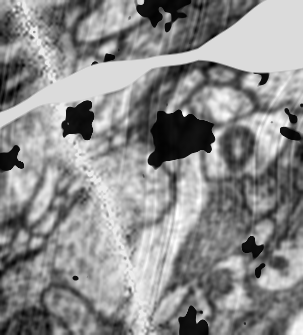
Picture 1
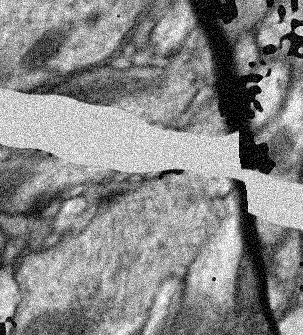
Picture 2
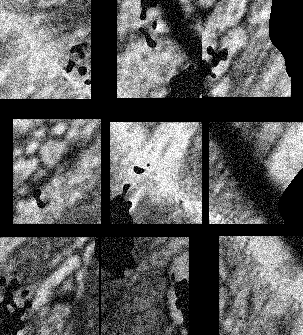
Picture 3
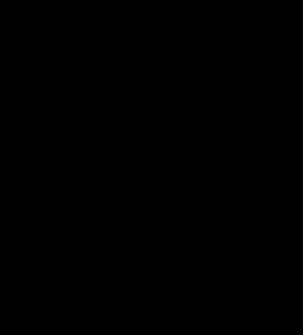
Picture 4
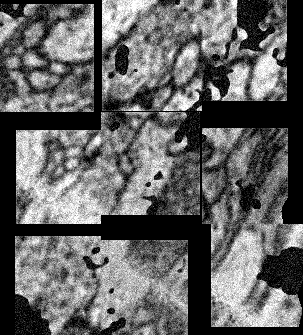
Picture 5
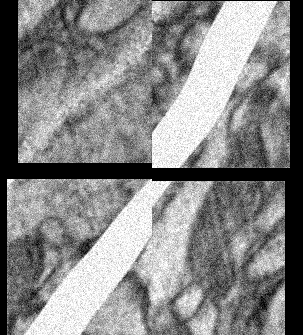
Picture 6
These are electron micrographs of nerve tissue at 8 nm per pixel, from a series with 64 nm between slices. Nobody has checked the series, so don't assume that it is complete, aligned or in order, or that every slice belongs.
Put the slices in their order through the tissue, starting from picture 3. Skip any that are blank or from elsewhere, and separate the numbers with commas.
3, 2, 5, 6, 1

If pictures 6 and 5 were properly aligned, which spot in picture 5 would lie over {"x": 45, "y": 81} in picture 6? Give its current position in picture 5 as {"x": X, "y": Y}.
{"x": 2, "y": 105}

